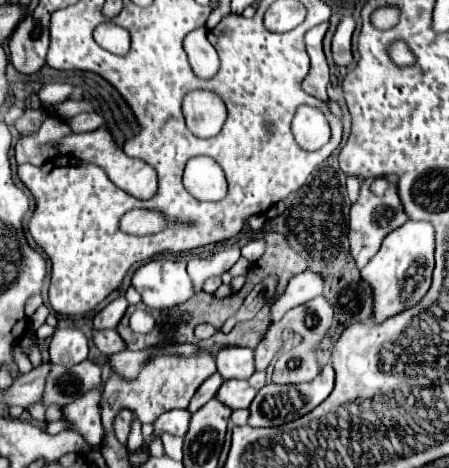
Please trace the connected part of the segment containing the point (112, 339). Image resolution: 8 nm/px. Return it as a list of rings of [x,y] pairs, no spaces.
[[[92,331],[92,341],[104,355],[112,355],[112,353],[126,349],[126,345],[122,343],[116,331]]]

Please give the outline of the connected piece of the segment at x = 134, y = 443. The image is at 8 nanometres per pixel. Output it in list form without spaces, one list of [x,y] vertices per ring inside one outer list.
[[[134,417],[132,419],[132,425],[130,425],[130,435],[128,435],[128,443],[126,443],[126,447],[128,447],[128,451],[138,451],[140,447],[142,447],[142,443],[144,443],[144,437],[142,437],[142,423],[138,423],[138,417]]]

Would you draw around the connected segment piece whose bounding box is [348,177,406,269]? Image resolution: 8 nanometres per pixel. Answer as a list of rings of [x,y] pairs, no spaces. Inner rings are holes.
[[[390,177],[390,187],[386,189],[386,193],[382,197],[376,197],[370,193],[370,183],[372,181],[362,181],[362,189],[360,189],[360,197],[358,197],[358,203],[352,205],[350,209],[350,221],[348,221],[348,241],[350,241],[350,255],[354,257],[358,269],[362,269],[370,257],[374,253],[378,253],[380,249],[380,243],[382,239],[394,231],[396,227],[400,227],[402,223],[406,223],[406,213],[400,205],[400,199],[398,199],[398,193],[396,193],[396,179]]]

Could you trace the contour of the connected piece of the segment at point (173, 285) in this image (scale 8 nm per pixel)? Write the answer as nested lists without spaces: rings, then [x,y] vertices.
[[[154,259],[140,265],[132,275],[132,287],[150,309],[178,307],[194,295],[184,259]]]

